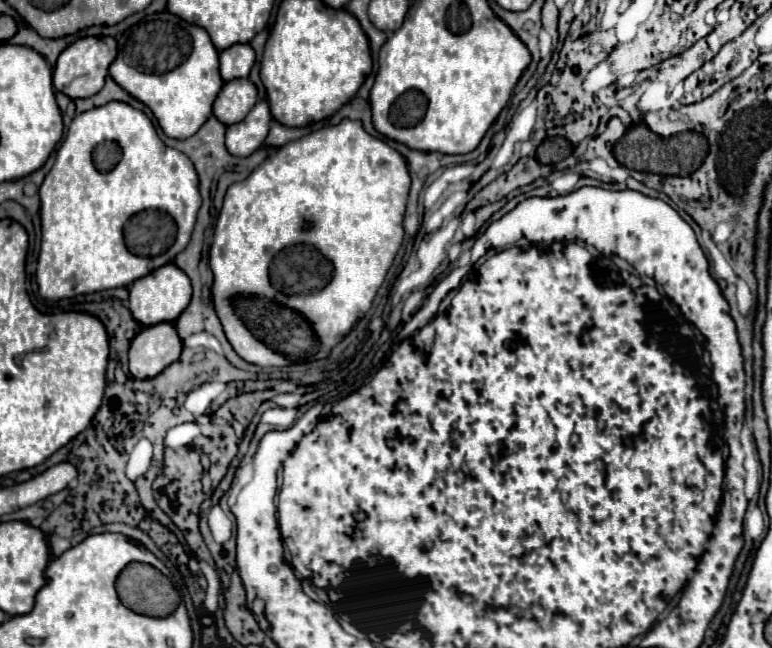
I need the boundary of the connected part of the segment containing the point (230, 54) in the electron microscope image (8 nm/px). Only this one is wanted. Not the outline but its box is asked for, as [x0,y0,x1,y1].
[219,44,255,82]

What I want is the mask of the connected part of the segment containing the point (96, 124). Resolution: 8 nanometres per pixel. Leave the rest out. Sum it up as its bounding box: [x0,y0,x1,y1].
[37,102,201,300]

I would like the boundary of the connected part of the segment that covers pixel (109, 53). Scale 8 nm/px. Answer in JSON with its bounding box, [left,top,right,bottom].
[53,36,117,98]

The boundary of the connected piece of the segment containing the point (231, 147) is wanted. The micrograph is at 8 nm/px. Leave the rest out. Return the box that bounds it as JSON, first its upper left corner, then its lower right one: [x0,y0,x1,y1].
[225,100,271,156]

